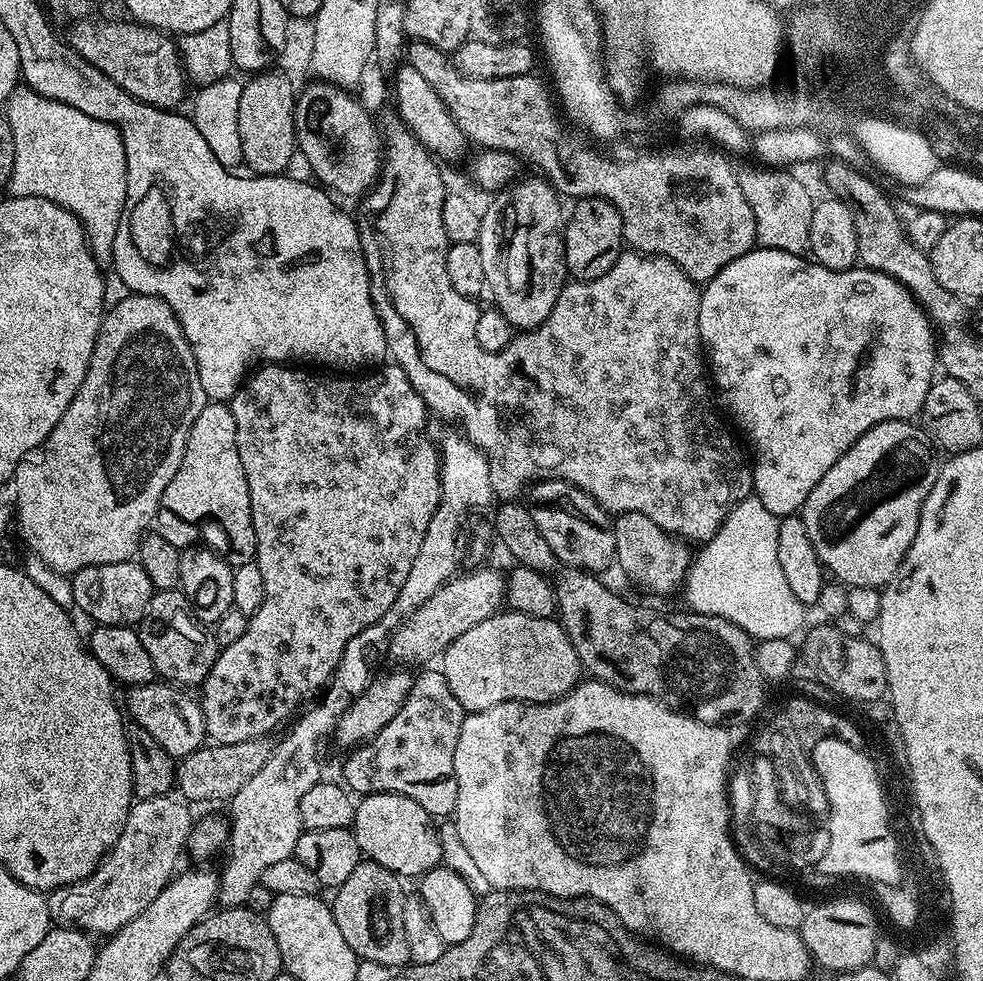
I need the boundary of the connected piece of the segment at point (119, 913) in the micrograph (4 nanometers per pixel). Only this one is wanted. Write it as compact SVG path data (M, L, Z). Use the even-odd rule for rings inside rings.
M171 795L137 799L126 818L126 826L118 842L100 861L100 865L86 879L79 880L76 884L68 884L64 888L53 888L47 893L48 918L55 927L76 928L96 938L107 938L122 930L126 922L134 922L134 918L138 918L138 914L142 914L142 910L146 910L146 906L150 906L150 902L154 902L154 898L162 894L172 877L177 875L176 863L179 862L180 855L185 855L188 835L192 833L194 823L194 816L188 813L189 805L179 799L172 799Z

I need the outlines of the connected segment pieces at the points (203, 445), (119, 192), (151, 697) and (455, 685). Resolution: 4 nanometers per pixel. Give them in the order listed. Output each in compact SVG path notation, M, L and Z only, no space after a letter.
M209 402L204 405L202 414L194 418L194 426L190 426L190 434L186 438L182 462L174 478L170 478L170 486L162 490L160 506L163 510L156 513L155 527L162 538L166 538L166 542L175 548L183 550L189 547L190 540L184 537L188 524L196 524L199 520L217 520L221 530L228 535L232 567L255 561L256 531L254 518L250 514L250 490L242 470L242 458L238 458L234 414L227 403Z
M27 86L17 87L16 91L13 92L6 105L6 115L10 122L10 130L14 130L14 172L8 179L7 191L14 196L46 198L50 202L70 210L70 214L78 217L80 223L84 225L84 234L88 238L88 249L92 251L93 258L99 262L101 269L111 269L112 255L114 254L114 234L118 234L118 222L122 218L122 210L126 206L126 150L122 146L122 138L116 125L107 124L98 118L90 118L90 114L82 114L82 110L74 110L74 106L66 106L57 100L42 98L42 94L30 90Z
M153 682L133 685L127 692L126 710L131 721L142 726L172 757L183 758L203 747L204 736L207 737L208 734L207 724L199 701L193 695L191 697L186 693L189 691L179 690L164 682Z
M501 610L486 618L486 622L478 622L478 626L466 630L466 634L454 638L454 642L450 642L448 649L442 653L443 660L442 671L446 682L465 713L490 710L490 706L498 706L507 700L549 704L571 692L582 676L578 654L559 619L531 616L511 610Z

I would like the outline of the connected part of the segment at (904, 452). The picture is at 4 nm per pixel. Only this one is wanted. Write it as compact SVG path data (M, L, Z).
M887 420L866 430L866 434L856 439L854 446L826 470L822 482L818 482L806 498L802 509L806 534L810 534L810 542L814 542L820 563L845 586L883 589L894 578L902 558L906 558L906 550L910 550L914 542L914 534L918 534L922 506L938 478L940 464L923 427L914 425L907 420Z

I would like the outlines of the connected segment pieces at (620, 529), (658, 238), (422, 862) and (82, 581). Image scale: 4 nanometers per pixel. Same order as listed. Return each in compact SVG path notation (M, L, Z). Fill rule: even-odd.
M621 512L615 517L612 529L616 539L616 564L638 587L664 596L683 585L694 559L693 549L688 549L691 547L685 541L654 526L646 514Z
M421 40L407 45L406 62L414 66L414 70L430 82L430 86L434 86L438 98L446 102L446 110L450 110L464 137L473 145L480 144L476 146L481 149L497 148L520 158L525 156L545 172L541 173L561 197L602 196L609 200L622 218L624 242L629 249L646 252L650 256L664 256L678 265L691 280L707 282L730 266L734 258L742 258L742 254L757 247L754 212L738 186L736 168L728 165L729 157L724 152L712 156L712 192L708 192L708 200L696 200L696 196L692 196L692 200L678 200L677 196L684 196L684 188L680 188L680 192L672 192L672 188L668 188L668 168L672 168L672 160L668 160L668 156L644 154L633 160L611 160L596 148L584 148L583 138L574 129L568 128L567 122L560 117L562 112L554 99L553 89L549 85L547 88L536 74L489 80L463 76L445 53Z
M397 792L367 793L356 805L351 829L367 859L378 862L378 866L386 866L386 870L401 878L419 878L441 863L437 825L414 798L406 798Z
M135 559L102 566L86 566L71 573L70 579L75 607L81 608L90 619L96 620L92 622L97 625L135 625L143 618L146 606L150 606L154 591L150 578L146 578L146 570L142 570L142 566Z

